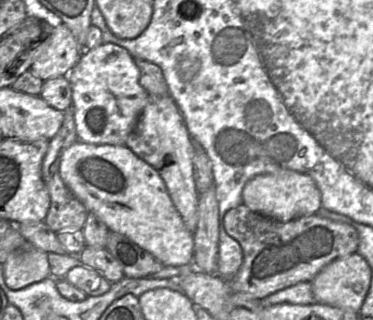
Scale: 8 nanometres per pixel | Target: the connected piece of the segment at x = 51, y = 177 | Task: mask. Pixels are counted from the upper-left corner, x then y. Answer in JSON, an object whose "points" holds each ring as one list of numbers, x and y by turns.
{"points":[[70,108,64,112,63,124,54,138,49,141,48,150,42,162,42,178,50,194,50,207,44,222,55,233,63,230,82,230,88,217,86,207,66,186,59,173,62,153,77,141,74,115]]}

